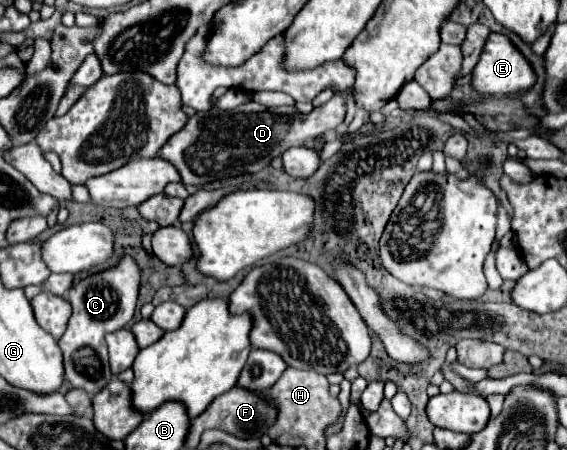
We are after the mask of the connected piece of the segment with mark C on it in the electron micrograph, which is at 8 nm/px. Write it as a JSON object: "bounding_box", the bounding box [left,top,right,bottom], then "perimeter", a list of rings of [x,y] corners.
{"bounding_box":[58,255,140,395],"perimeter":[[[124,255],[120,263],[116,263],[110,269],[104,269],[100,273],[76,281],[68,289],[68,303],[72,305],[72,315],[68,319],[68,329],[60,337],[58,345],[64,353],[66,379],[72,383],[72,387],[84,389],[86,393],[94,395],[106,383],[112,381],[104,335],[122,329],[132,319],[138,291],[140,291],[140,267],[130,255]]]}

